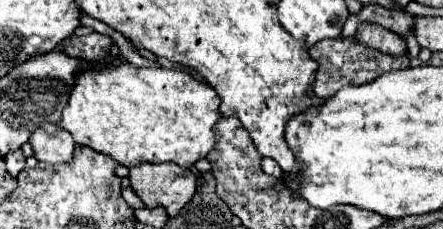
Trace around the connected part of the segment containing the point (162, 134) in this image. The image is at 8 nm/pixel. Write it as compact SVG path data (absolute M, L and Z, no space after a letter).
M96 31L60 43L66 55L86 59L92 67L76 73L74 89L58 127L70 131L78 145L110 155L126 167L142 161L174 161L188 169L200 157L206 157L214 145L212 127L222 117L218 115L214 89L178 69L140 69L132 63L110 65L106 57L112 45L114 41L108 35Z

